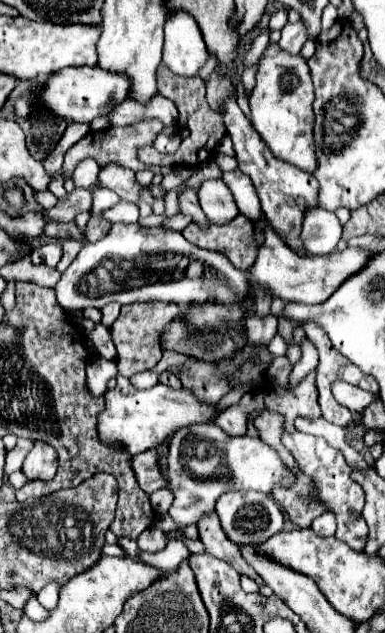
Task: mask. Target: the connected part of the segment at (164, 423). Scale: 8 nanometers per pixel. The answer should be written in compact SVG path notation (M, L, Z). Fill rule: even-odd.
M118 375L118 385L112 391L106 391L106 409L98 417L98 433L100 439L112 445L114 441L122 443L130 455L138 455L146 449L154 449L162 445L170 431L176 431L180 427L188 427L194 423L210 423L216 417L218 405L202 405L190 393L190 389L170 389L168 385L154 385L146 391L136 391L130 381L122 375Z

